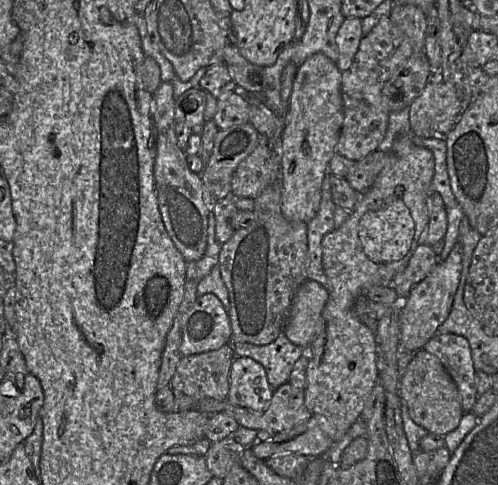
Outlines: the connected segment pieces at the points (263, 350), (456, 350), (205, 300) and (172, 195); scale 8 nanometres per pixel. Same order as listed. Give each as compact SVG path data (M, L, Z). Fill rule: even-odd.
M284 333L267 345L259 346L244 342L230 344L237 357L252 358L265 368L273 389L289 383L295 362L307 354L305 349L293 344Z
M456 334L434 335L423 350L435 355L454 380L465 413L472 411L478 398L475 367L467 339Z
M212 293L198 297L181 317L183 357L213 351L230 343L231 324L228 311Z
M161 82L153 93L152 116L157 129L157 153L153 172L159 211L169 236L186 262L197 261L204 255L207 247L210 205L205 198L201 175L190 170L186 155L178 146L175 133L175 98L170 83Z

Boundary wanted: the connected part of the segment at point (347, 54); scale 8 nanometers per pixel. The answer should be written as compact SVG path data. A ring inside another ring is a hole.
M346 18L336 35L338 59L335 64L343 72L350 68L362 39L362 21L360 18Z

